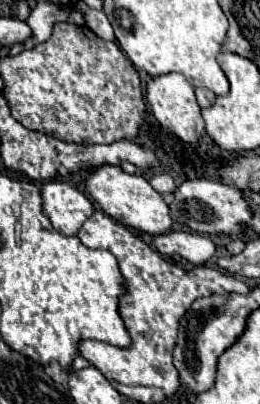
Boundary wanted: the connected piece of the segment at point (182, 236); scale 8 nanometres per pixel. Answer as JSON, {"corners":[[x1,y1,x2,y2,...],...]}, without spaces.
{"corners":[[174,230,166,236,156,236,150,240,150,246,160,254,168,254,168,256,180,254,194,266,206,264,214,254,214,244,206,236,184,230]]}

